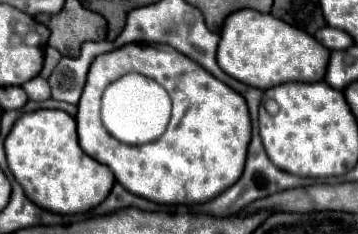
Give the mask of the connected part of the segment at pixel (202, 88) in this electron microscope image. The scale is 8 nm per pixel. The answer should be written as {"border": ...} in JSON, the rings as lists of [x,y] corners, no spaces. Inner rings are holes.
{"border":[[[127,43],[115,51],[99,55],[91,63],[77,107],[79,111],[75,119],[81,149],[89,157],[109,165],[117,181],[133,195],[167,205],[203,203],[223,193],[243,173],[251,141],[251,117],[243,95],[165,43]],[[125,73],[141,73],[155,79],[173,99],[173,115],[167,131],[145,145],[127,145],[117,141],[107,133],[99,117],[105,87]]]}

